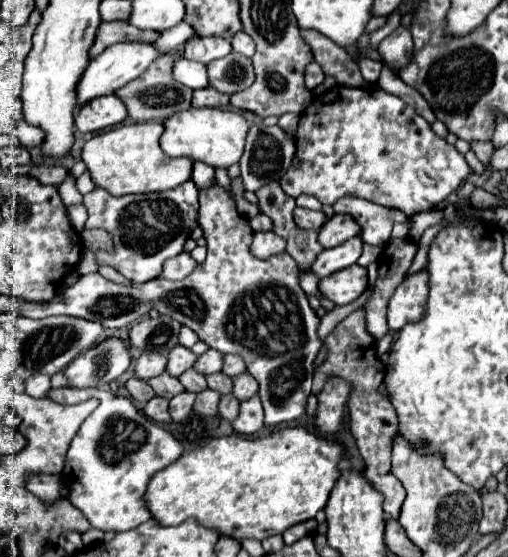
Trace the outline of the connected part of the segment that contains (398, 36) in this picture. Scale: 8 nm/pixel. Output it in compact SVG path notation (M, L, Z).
M402 24L390 36L386 36L378 46L384 62L392 68L392 72L398 72L402 66L406 66L410 62L412 48L414 48L412 46L412 34Z

